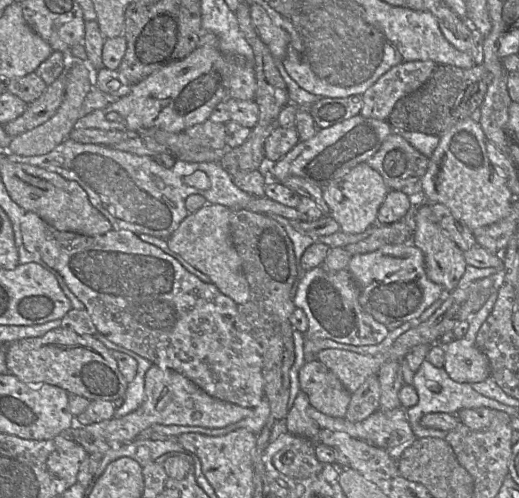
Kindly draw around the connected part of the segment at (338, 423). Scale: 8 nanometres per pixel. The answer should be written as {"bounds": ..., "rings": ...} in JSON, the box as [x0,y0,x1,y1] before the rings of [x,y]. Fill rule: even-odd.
{"bounds":[307,405,417,459],"rings":[[[311,405],[307,413],[320,429],[344,432],[353,438],[387,450],[395,459],[401,448],[417,439],[403,407],[377,410],[360,422],[325,415]]]}

